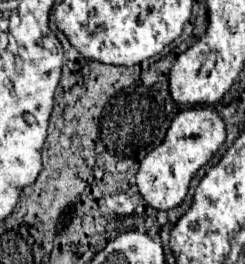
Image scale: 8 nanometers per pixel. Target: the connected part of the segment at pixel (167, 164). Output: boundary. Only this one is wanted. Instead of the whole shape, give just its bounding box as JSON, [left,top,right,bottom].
[136,134,220,210]

